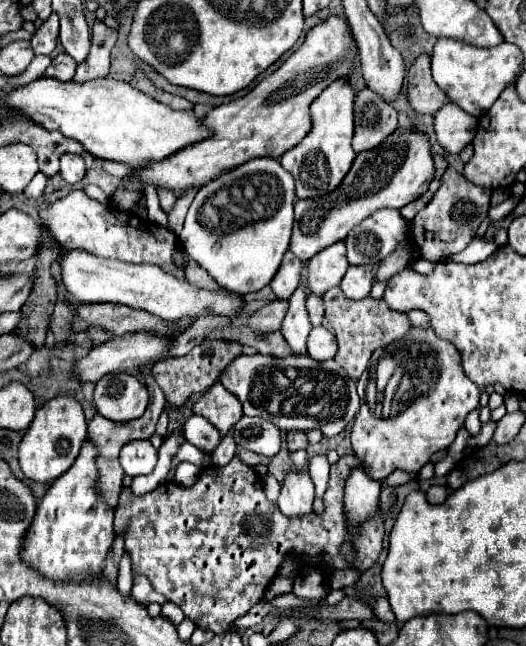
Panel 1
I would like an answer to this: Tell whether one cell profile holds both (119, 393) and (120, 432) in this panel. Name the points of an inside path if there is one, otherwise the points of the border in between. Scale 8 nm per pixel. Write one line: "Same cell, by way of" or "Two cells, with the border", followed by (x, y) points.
Two cells, with the border (96, 412), (103, 415), (106, 419), (110, 419), (110, 421), (125, 423), (142, 417), (149, 403)

